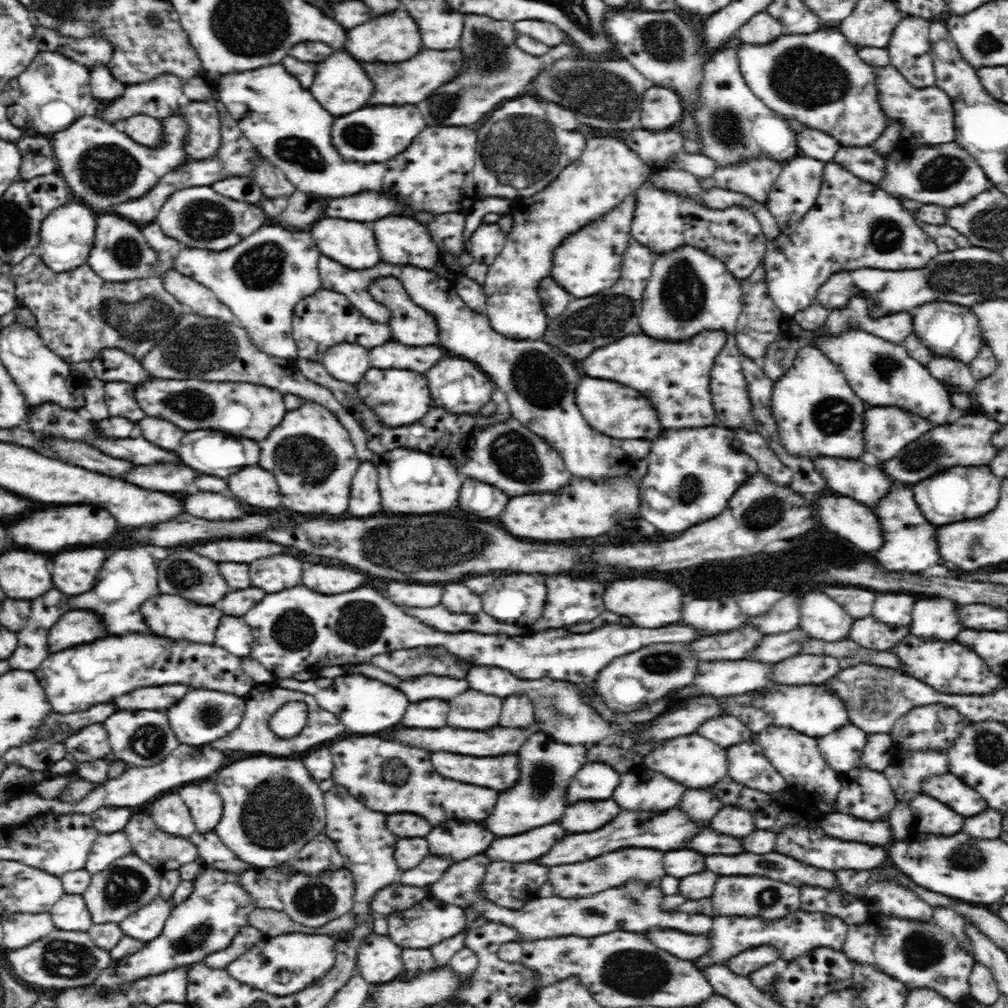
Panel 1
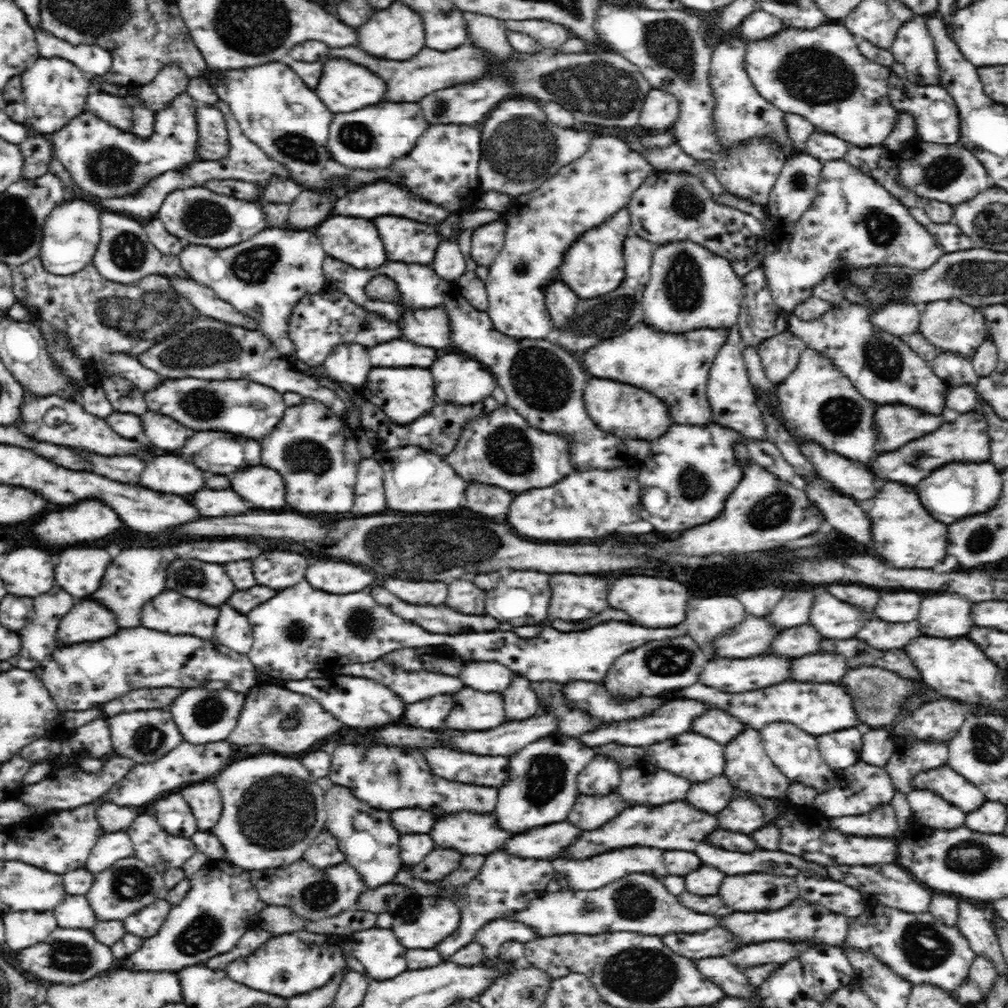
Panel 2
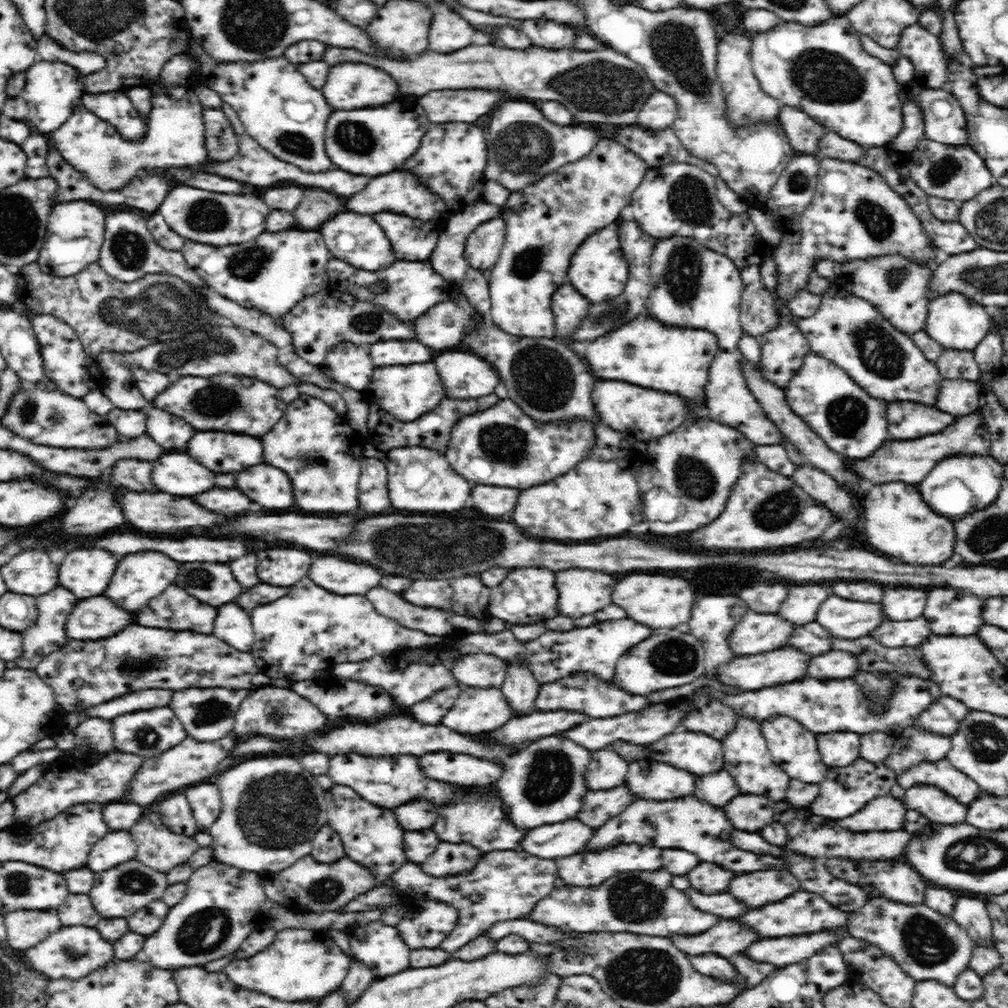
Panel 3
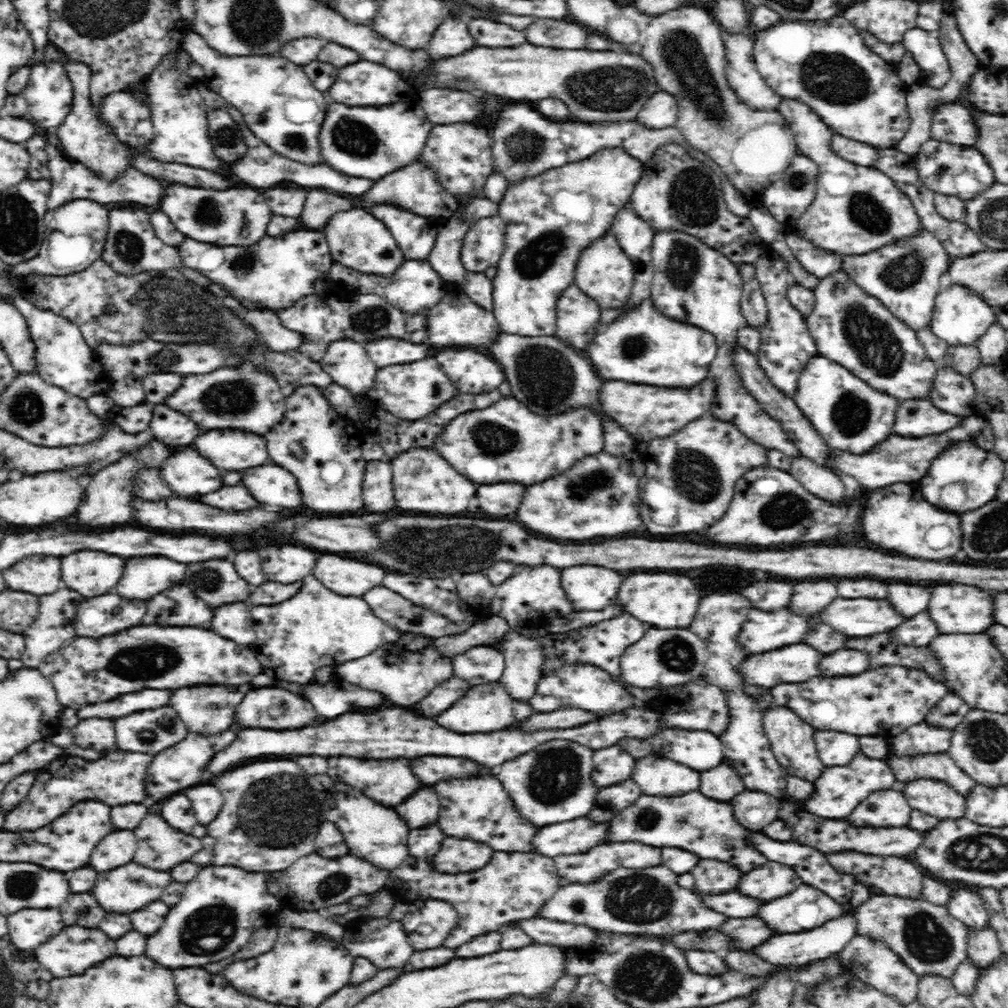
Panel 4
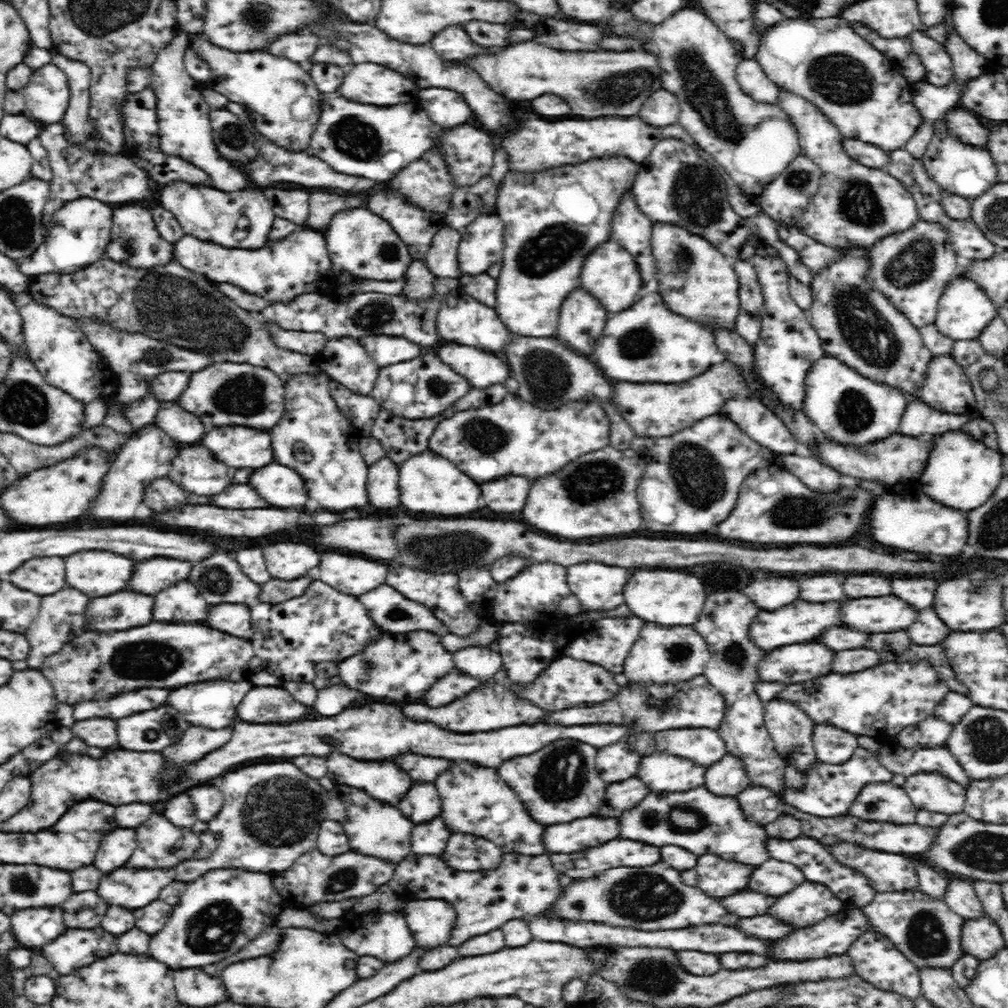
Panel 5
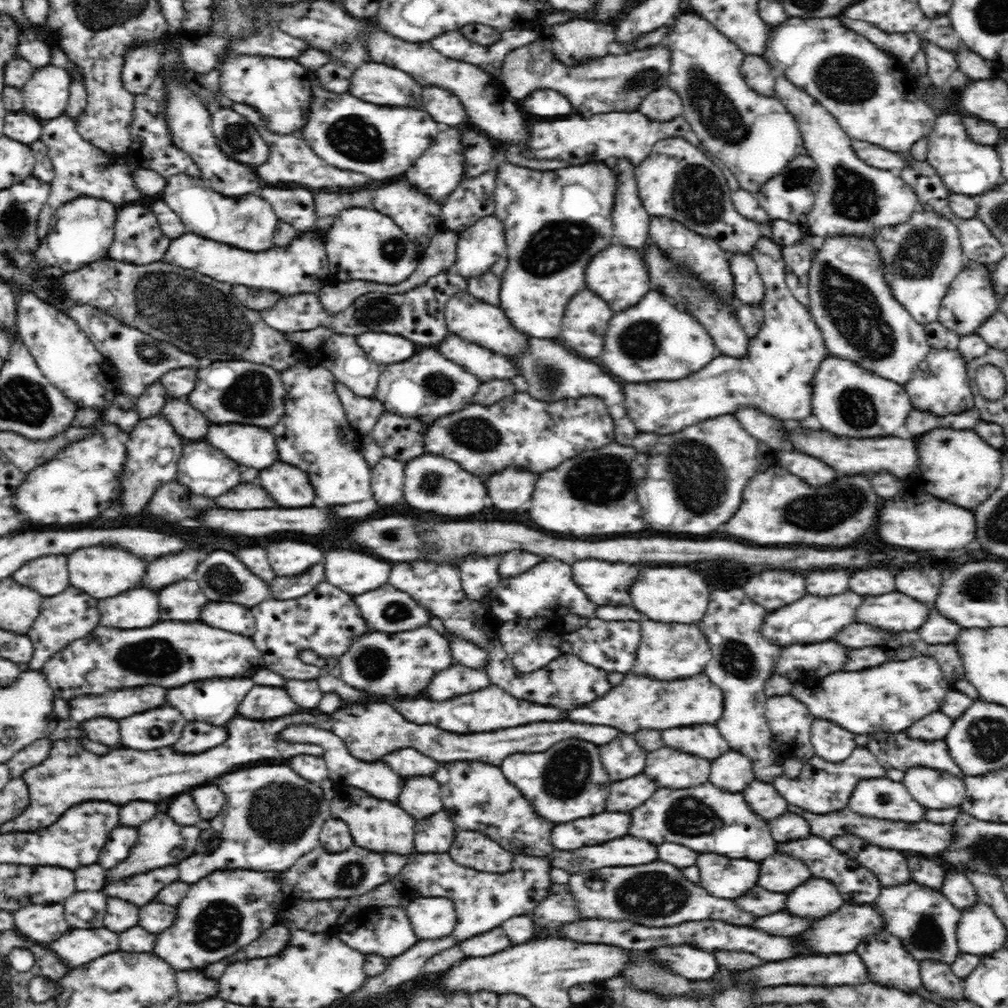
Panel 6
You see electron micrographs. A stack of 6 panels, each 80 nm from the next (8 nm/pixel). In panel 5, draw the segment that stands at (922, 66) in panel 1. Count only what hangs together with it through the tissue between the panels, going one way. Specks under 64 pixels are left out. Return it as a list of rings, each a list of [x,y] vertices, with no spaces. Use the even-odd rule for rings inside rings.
[[[914,30],[907,37],[913,43],[913,53],[920,57],[924,65],[923,81],[930,83],[933,89],[946,86],[952,80],[953,64],[944,45],[921,30]]]

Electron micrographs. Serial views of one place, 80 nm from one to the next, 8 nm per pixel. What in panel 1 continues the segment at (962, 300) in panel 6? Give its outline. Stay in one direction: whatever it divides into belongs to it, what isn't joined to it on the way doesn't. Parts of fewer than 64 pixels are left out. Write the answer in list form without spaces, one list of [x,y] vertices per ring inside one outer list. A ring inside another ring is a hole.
[[[929,302],[914,308],[912,334],[936,357],[956,359],[964,364],[971,363],[985,344],[977,316],[969,306],[958,303]]]

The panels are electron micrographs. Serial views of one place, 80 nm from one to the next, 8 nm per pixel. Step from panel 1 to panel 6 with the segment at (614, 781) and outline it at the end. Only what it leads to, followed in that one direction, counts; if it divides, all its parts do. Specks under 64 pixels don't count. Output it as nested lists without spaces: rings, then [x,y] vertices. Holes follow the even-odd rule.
[[[620,733],[616,740],[600,746],[599,754],[612,782],[641,774],[646,765],[647,752],[626,733]]]

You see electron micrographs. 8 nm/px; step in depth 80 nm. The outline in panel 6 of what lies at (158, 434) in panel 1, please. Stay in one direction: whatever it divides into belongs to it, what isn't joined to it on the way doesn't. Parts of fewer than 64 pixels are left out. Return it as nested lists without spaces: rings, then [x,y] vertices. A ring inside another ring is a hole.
[[[185,398],[167,399],[164,410],[159,412],[160,416],[166,417],[184,440],[202,440],[211,427],[211,422],[192,406],[186,404]]]

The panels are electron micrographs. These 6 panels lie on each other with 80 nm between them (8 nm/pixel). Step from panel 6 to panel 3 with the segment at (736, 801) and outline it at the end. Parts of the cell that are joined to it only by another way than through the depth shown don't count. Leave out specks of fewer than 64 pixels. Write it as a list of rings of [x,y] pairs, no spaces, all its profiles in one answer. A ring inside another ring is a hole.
[[[694,795],[678,798],[672,802],[636,800],[622,814],[618,814],[616,818],[610,818],[604,826],[600,826],[598,834],[594,834],[594,842],[590,842],[586,850],[602,850],[602,846],[618,846],[618,844],[644,844],[644,846],[650,844],[658,848],[688,850],[696,854],[702,862],[714,862],[736,874],[766,870],[766,866],[788,868],[788,864],[782,858],[774,858],[768,854],[758,856],[758,854],[750,854],[734,848],[728,840],[730,832],[732,832],[732,824],[726,820],[724,810],[702,803]]]

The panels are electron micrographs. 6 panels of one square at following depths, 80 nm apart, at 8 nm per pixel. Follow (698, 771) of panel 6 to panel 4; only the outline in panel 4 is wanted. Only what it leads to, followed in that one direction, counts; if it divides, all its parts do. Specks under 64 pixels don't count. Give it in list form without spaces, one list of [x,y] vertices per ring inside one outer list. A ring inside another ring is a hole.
[[[642,758],[635,762],[634,772],[630,779],[642,786],[642,794],[672,794],[672,796],[698,791],[701,774],[693,768],[673,762],[668,758]]]

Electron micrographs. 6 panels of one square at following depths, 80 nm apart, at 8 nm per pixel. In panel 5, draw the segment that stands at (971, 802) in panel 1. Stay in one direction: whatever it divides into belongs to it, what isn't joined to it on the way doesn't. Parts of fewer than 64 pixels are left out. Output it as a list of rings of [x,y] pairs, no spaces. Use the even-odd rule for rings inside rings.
[[[894,735],[878,736],[875,741],[877,760],[890,772],[908,776],[922,771],[948,776],[949,780],[966,788],[972,780],[946,747],[901,747]]]

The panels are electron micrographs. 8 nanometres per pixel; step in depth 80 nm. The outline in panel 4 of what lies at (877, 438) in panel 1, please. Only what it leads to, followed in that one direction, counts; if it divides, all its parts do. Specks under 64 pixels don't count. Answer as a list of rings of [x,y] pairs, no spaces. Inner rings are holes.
[[[930,399],[900,401],[893,434],[903,437],[936,435],[954,428],[961,417],[936,408]]]

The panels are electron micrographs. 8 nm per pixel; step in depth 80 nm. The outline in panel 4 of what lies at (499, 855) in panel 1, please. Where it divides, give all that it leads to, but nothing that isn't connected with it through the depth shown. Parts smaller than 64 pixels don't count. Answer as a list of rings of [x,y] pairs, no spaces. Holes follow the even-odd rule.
[[[588,818],[544,826],[542,832],[538,828],[537,834],[534,834],[533,851],[551,859],[560,854],[580,854],[604,842],[606,830],[608,824],[592,824]]]

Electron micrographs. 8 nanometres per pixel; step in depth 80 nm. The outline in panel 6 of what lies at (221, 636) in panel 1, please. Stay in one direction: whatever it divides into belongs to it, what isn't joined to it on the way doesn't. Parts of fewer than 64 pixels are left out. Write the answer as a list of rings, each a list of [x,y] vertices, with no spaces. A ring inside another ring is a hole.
[[[210,602],[204,606],[202,622],[214,628],[238,632],[238,634],[254,634],[254,615],[247,606],[238,606],[230,602]]]

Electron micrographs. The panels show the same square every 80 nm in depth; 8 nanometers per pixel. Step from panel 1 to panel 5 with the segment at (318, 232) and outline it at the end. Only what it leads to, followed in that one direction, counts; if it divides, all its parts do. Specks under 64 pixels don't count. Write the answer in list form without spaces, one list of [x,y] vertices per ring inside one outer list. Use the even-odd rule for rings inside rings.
[[[356,208],[333,216],[323,230],[332,262],[332,274],[346,273],[366,281],[396,281],[404,278],[415,258],[390,223],[373,211]]]

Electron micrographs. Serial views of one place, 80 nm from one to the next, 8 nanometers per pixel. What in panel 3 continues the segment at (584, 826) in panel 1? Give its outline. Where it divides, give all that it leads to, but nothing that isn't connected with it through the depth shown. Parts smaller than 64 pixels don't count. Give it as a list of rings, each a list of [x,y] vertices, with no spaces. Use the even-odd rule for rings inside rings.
[[[617,786],[610,790],[595,790],[586,794],[586,804],[582,806],[582,814],[578,814],[580,822],[586,822],[588,826],[602,826],[612,816],[618,816],[626,810],[628,804],[632,804],[632,794],[629,787]]]

